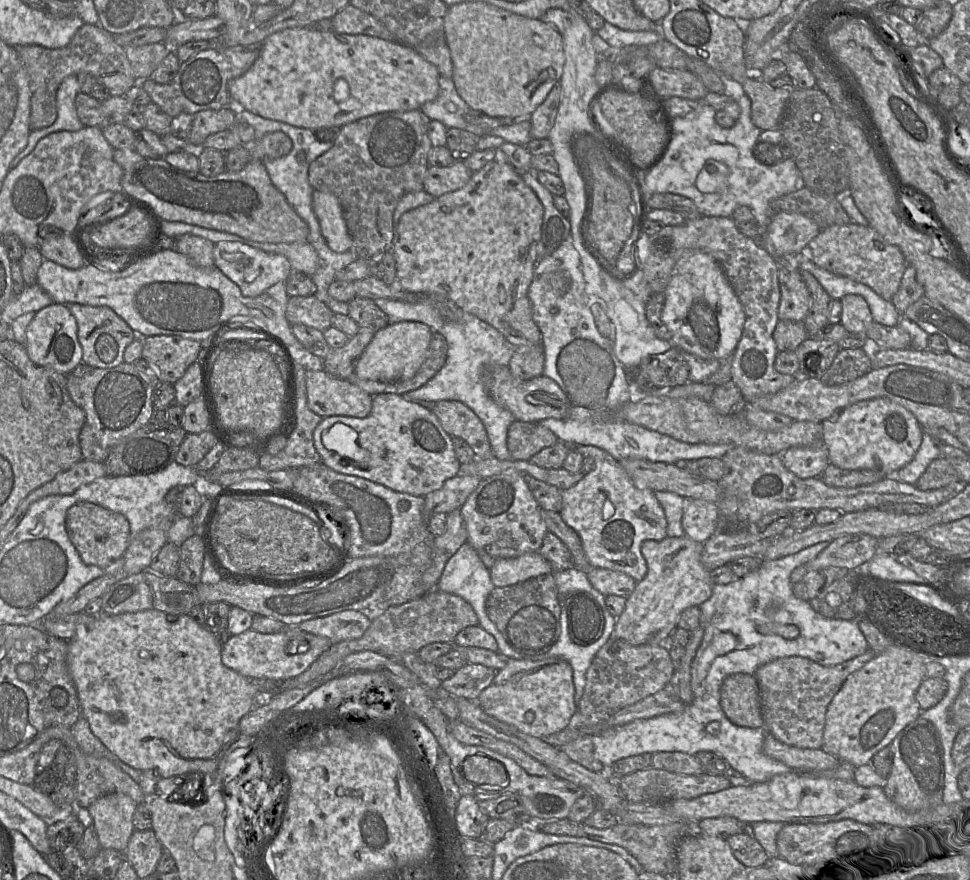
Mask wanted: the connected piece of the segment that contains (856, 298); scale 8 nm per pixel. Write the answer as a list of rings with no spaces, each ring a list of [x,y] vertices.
[[[850,294],[841,299],[841,306],[842,325],[849,332],[867,337],[867,331],[874,320],[866,300],[859,295]]]

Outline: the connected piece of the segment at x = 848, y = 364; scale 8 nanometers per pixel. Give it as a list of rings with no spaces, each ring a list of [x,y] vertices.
[[[862,348],[840,349],[820,380],[827,386],[840,385],[862,377],[871,370],[870,352]]]

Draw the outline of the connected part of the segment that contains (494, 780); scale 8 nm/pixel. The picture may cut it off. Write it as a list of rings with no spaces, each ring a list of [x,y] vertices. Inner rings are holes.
[[[473,755],[464,760],[465,777],[476,784],[499,785],[510,781],[506,768],[489,757]]]

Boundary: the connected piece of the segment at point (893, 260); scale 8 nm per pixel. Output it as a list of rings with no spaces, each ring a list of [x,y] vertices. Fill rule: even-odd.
[[[855,223],[822,229],[809,243],[808,256],[819,267],[867,285],[886,301],[892,301],[908,265],[897,246],[888,243],[875,229]]]

